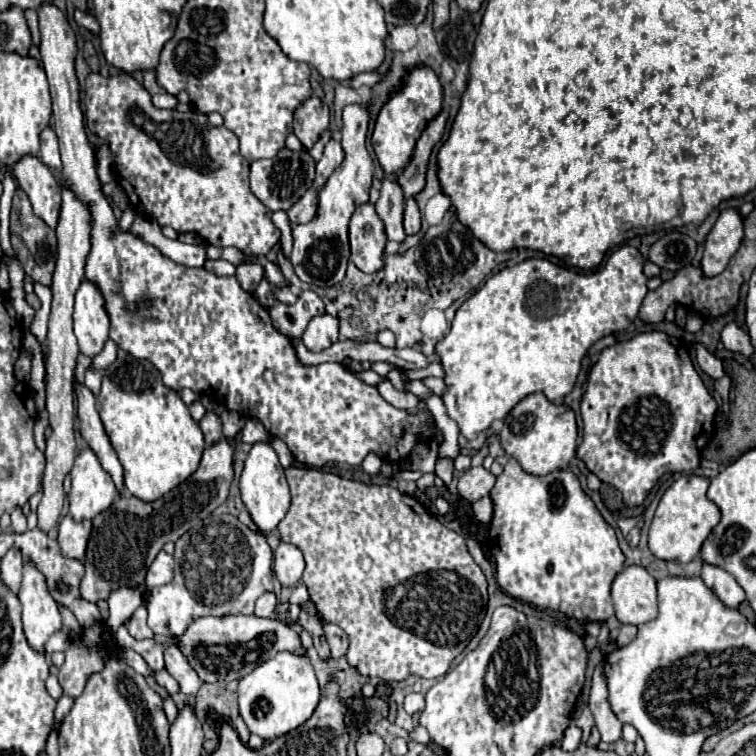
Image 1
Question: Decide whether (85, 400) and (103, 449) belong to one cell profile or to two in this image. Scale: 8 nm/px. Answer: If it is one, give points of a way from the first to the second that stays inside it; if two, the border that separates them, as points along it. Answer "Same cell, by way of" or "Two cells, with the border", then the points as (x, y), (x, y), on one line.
Same cell, by way of (96, 425)

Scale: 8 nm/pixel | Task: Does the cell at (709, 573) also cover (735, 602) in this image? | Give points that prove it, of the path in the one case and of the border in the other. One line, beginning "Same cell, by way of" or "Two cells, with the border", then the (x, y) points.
Same cell, by way of (721, 575), (734, 594)

